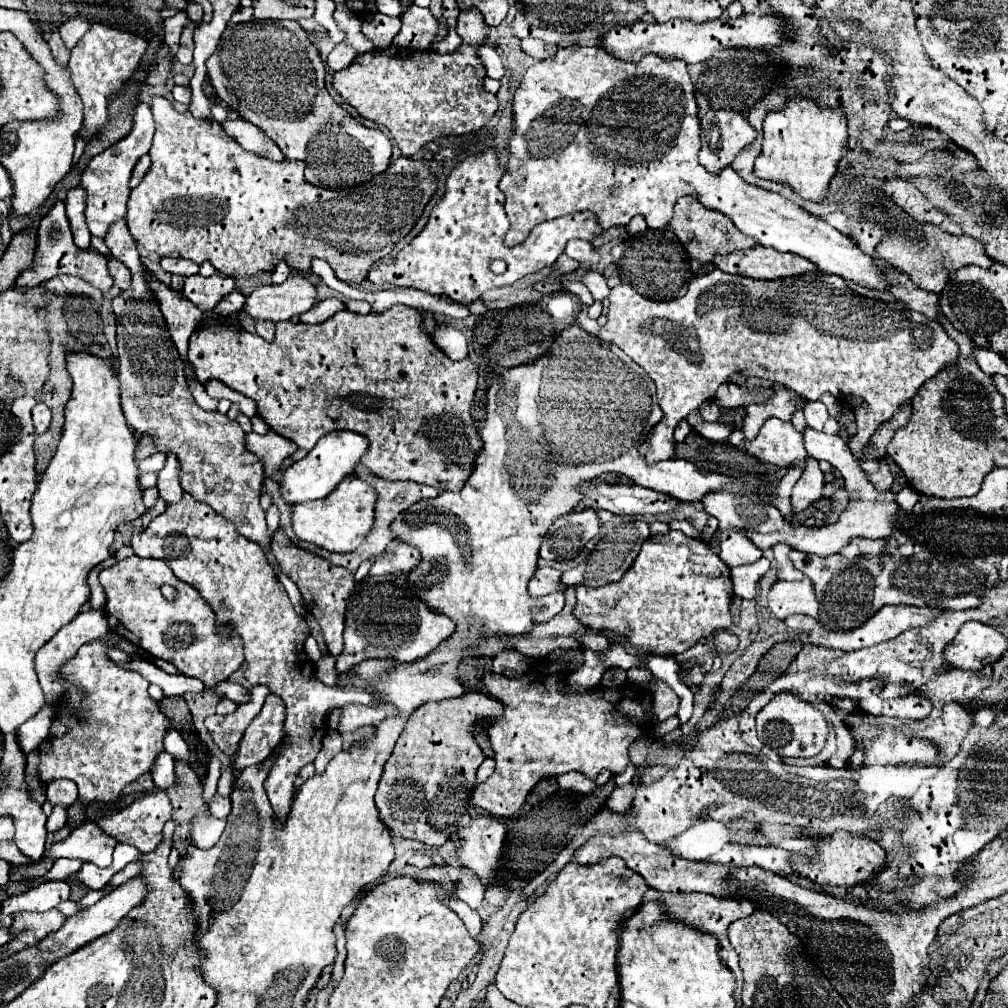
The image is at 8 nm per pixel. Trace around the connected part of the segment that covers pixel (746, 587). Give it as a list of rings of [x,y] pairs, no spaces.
[[[761,557],[755,563],[749,563],[749,565],[733,567],[731,577],[733,577],[735,595],[739,595],[743,599],[753,599],[757,595],[757,583],[761,581],[761,577],[767,569],[769,569],[769,561],[765,557]]]

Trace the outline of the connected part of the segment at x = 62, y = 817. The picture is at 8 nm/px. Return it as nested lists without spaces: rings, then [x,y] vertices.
[[[55,805],[49,819],[47,819],[47,827],[49,827],[49,833],[61,829],[67,821],[67,807],[65,805]]]

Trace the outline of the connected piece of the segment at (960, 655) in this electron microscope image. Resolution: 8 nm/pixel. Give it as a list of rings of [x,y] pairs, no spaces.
[[[967,621],[955,639],[943,649],[945,665],[955,669],[981,669],[997,661],[1007,649],[1007,639],[993,627]]]

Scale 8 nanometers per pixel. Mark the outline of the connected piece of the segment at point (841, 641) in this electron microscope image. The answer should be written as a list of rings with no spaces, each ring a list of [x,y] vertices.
[[[885,605],[883,609],[879,609],[879,613],[875,613],[875,617],[871,617],[871,621],[865,621],[863,625],[859,625],[859,629],[849,629],[849,631],[837,631],[837,629],[827,629],[823,623],[819,623],[815,617],[809,615],[791,615],[787,617],[783,623],[787,629],[791,631],[801,631],[807,635],[809,643],[817,645],[817,647],[827,647],[827,649],[841,649],[841,651],[855,651],[855,649],[863,649],[863,647],[873,647],[879,645],[883,641],[889,641],[893,637],[897,637],[899,633],[911,629],[911,627],[923,627],[927,625],[933,617],[937,617],[939,609],[935,607],[913,607],[913,605]]]

